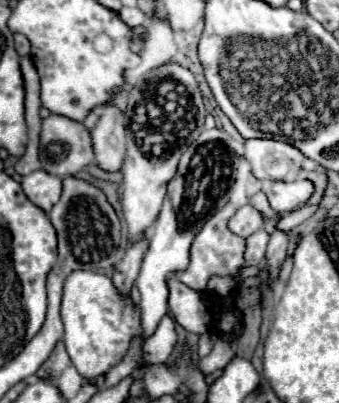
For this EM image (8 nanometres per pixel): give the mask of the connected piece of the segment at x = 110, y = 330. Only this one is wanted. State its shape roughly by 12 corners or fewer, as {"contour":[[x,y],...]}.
{"contour":[[72,272],[60,316],[86,380],[120,362],[140,312],[100,272]]}

